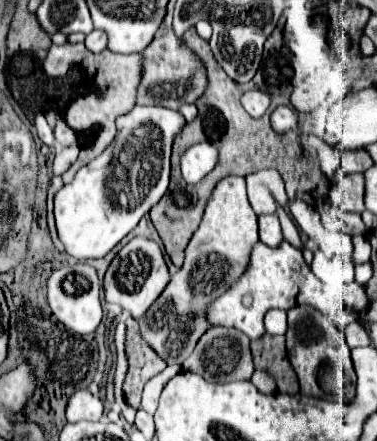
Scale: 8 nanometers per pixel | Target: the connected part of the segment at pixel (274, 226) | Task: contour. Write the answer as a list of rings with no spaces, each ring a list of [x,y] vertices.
[[[259,216],[259,240],[271,248],[279,246],[279,242],[283,242],[283,232],[281,232],[281,224],[279,218],[273,216]]]

